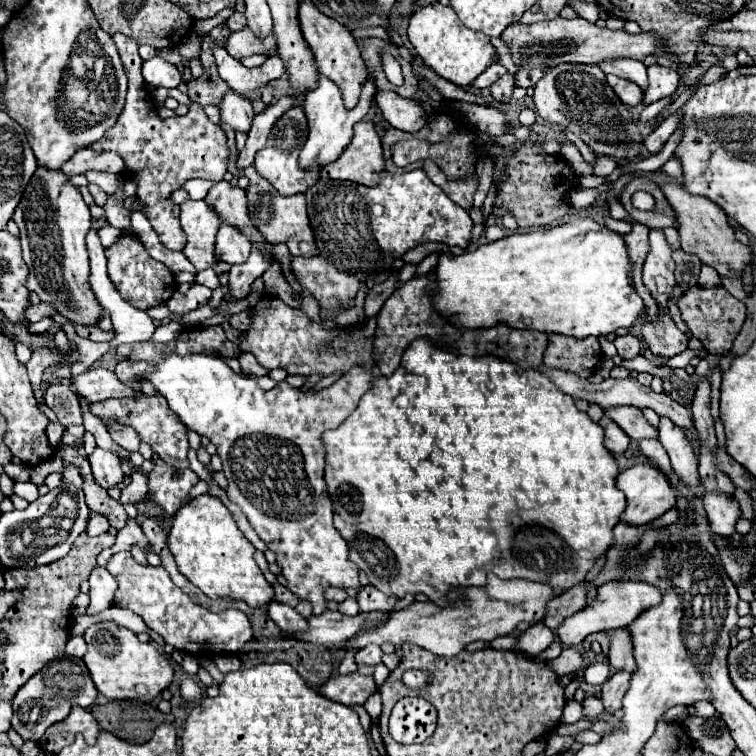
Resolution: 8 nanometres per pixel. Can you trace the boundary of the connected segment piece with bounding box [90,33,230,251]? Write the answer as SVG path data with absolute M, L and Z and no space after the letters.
M116 33L112 35L116 47L118 47L118 53L120 53L120 59L122 59L122 65L124 65L124 71L126 71L126 77L128 77L128 95L126 95L126 105L116 121L114 127L110 127L102 139L98 139L96 143L92 143L92 151L96 153L102 153L102 151L114 151L118 153L122 159L124 159L124 169L122 171L122 177L126 179L132 179L136 181L136 199L144 205L142 213L148 217L152 229L158 233L160 237L160 243L170 249L170 251L182 251L184 249L184 243L186 243L186 235L180 227L180 207L170 199L172 193L176 189L180 189L188 179L212 179L212 181L222 181L226 171L228 171L228 157L230 157L230 149L228 149L228 143L226 143L226 133L222 131L220 125L214 125L206 113L202 111L202 105L198 103L192 103L190 105L190 111L188 115L184 117L170 117L170 119L160 119L156 107L152 105L152 95L144 83L144 77L142 77L142 59L138 55L138 43L122 33Z

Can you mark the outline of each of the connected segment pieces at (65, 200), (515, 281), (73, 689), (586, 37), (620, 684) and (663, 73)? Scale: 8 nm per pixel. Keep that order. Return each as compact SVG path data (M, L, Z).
M38 167L32 175L16 211L24 263L30 269L26 279L28 291L36 293L42 303L54 305L54 309L70 323L96 327L102 319L104 307L100 307L96 295L88 287L88 251L84 237L92 227L92 215L84 203L80 191L68 183L62 171L50 171Z
M574 217L572 223L554 229L510 235L458 257L442 253L432 271L440 279L436 311L462 331L504 323L586 339L614 333L618 327L628 329L644 311L644 301L628 283L632 261L624 237L588 217Z
M78 657L56 659L48 665L44 665L42 671L38 671L32 679L28 679L28 683L24 687L20 687L20 691L12 699L12 709L14 709L12 727L18 731L18 735L24 741L38 743L42 739L44 731L52 723L64 721L68 717L68 711L72 705L90 707L90 705L94 705L96 697L98 697L96 685L92 683L88 667L82 659L78 659Z
M556 17L552 21L540 21L532 25L522 25L522 23L512 23L506 27L506 31L500 35L500 39L508 45L512 61L520 69L532 69L532 67L556 67L560 63L598 63L604 59L620 59L620 57L630 57L644 61L650 53L662 49L662 41L652 35L652 33L638 33L630 35L626 31L610 31L610 29L600 29L594 23L588 23L582 17L576 19L562 19Z
M616 671L604 685L602 685L602 701L604 701L604 711L608 715L614 715L614 711L618 711L622 707L622 699L628 691L628 683L630 683L630 675L628 671Z
M650 65L648 67L648 91L644 91L644 105L650 105L662 97L668 97L676 91L680 83L680 75L670 69L670 67L662 67L662 65Z

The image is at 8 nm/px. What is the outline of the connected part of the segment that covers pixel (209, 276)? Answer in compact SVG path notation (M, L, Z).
M212 267L200 271L200 273L196 275L196 283L204 285L204 287L210 287L210 289L216 289L216 287L220 285L220 283L218 283L218 277L216 277L216 273L214 273Z

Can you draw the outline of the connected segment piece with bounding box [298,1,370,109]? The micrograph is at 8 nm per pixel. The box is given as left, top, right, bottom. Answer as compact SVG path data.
M300 1L298 17L300 17L302 35L314 53L314 59L318 63L320 73L326 75L328 79L332 79L340 87L340 91L344 95L344 105L348 109L356 107L356 103L360 99L360 91L370 75L366 69L366 63L360 55L360 49L356 45L356 39L350 35L350 31L344 25L336 23L334 19L330 19L326 15L320 15L320 11L316 7L312 7L310 1Z

